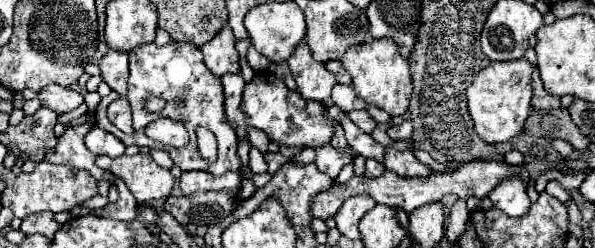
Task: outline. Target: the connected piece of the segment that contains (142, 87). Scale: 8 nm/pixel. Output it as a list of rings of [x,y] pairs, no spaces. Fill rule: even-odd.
[[[169,42],[165,46],[155,46],[155,44],[143,44],[143,46],[137,46],[129,52],[129,70],[131,70],[131,76],[129,76],[129,88],[127,88],[127,100],[131,104],[131,110],[133,110],[133,126],[135,126],[135,134],[123,134],[119,128],[115,128],[109,118],[107,118],[107,106],[109,102],[117,100],[119,94],[117,92],[111,92],[109,96],[105,96],[101,100],[101,104],[97,106],[97,112],[95,112],[95,124],[99,128],[103,128],[105,132],[111,132],[115,138],[119,138],[125,146],[131,146],[131,144],[137,144],[137,146],[147,146],[147,148],[157,148],[157,142],[147,138],[143,134],[143,128],[161,118],[161,116],[167,116],[171,120],[179,120],[187,132],[189,132],[189,144],[183,146],[183,148],[167,148],[171,152],[171,158],[175,162],[175,166],[179,166],[183,172],[189,172],[189,170],[203,170],[203,172],[211,172],[213,176],[221,176],[229,170],[239,170],[241,168],[241,160],[237,156],[237,134],[235,130],[229,126],[227,122],[227,116],[225,116],[225,96],[223,96],[223,86],[221,86],[221,78],[215,78],[215,74],[211,74],[207,68],[205,68],[205,62],[203,62],[203,54],[197,46],[193,44],[185,44],[185,42]],[[149,94],[155,94],[163,100],[167,100],[165,104],[165,110],[157,112],[157,114],[149,114],[145,110],[145,98]],[[195,126],[205,126],[207,130],[211,130],[219,142],[219,156],[217,156],[217,162],[213,164],[207,164],[197,152],[197,140],[195,140]]]

